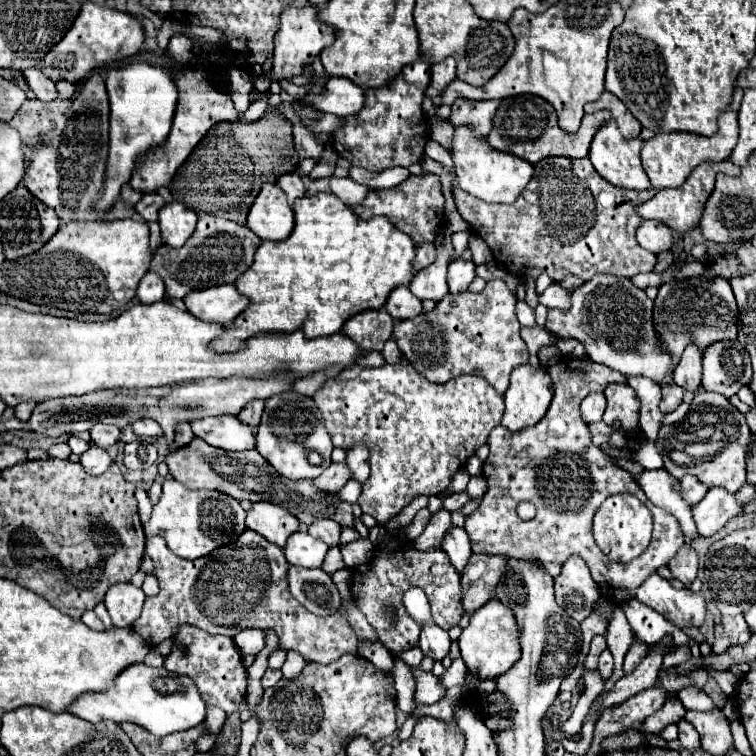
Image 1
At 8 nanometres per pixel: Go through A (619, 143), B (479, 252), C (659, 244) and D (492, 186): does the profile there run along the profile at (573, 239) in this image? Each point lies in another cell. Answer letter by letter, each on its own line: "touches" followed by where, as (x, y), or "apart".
A: touches (610, 181)
B: touches (485, 243)
C: touches (639, 243)
D: touches (492, 202)

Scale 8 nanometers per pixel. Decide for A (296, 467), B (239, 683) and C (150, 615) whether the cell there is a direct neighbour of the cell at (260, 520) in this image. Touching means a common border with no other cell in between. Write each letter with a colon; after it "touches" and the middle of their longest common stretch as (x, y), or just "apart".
A: apart
B: apart
C: touches (266, 539)

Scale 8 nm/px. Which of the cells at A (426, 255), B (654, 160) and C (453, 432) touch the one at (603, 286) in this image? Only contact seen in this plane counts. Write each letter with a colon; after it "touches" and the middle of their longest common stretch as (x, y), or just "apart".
A: apart
B: apart
C: apart

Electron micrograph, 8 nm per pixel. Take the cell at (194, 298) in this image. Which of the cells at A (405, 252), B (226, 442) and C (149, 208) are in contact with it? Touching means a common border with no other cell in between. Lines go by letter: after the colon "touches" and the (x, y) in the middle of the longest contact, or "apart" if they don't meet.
A: touches (245, 308)
B: apart
C: apart

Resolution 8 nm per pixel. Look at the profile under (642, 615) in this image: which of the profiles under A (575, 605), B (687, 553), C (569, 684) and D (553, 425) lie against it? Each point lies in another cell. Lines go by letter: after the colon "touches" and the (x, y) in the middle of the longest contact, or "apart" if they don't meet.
A: apart
B: apart
C: apart
D: touches (625, 601)

